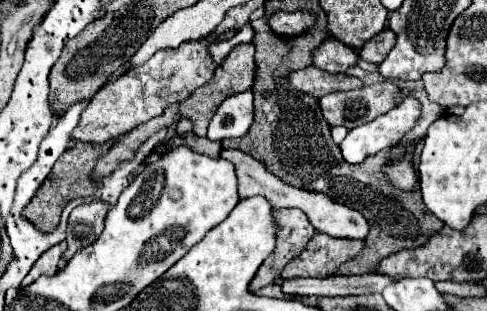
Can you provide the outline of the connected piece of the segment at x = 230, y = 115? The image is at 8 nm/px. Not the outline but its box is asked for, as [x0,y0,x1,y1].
[207,91,253,141]

